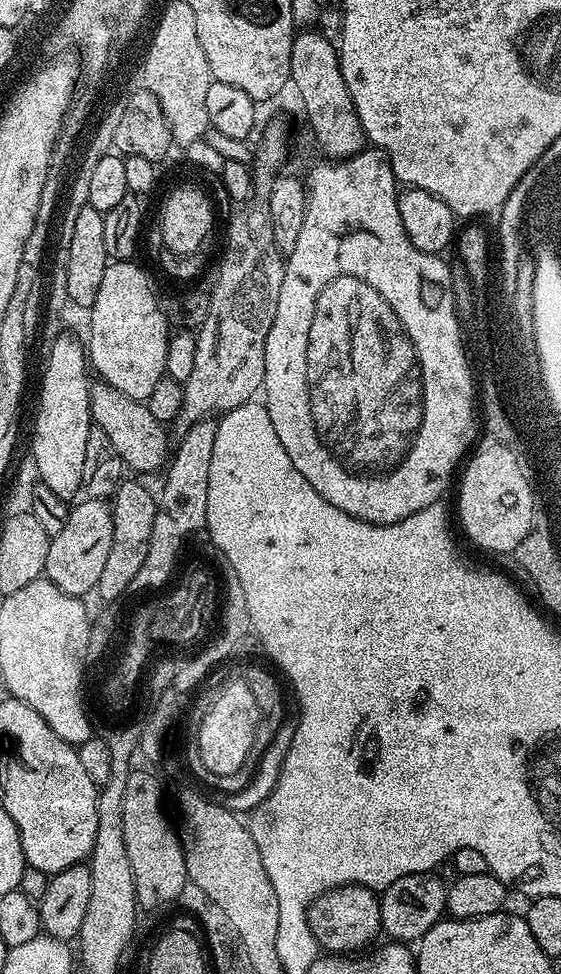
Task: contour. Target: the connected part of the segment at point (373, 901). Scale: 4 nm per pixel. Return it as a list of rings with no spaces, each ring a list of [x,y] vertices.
[[[344,884],[341,888],[329,888],[313,900],[308,929],[312,931],[317,945],[325,953],[359,953],[373,943],[371,940],[376,935],[381,935],[380,896],[373,889],[364,888],[360,884]]]

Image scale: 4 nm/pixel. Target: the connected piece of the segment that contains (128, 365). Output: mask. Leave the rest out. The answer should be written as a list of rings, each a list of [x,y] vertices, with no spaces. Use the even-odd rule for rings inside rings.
[[[132,260],[109,263],[89,316],[92,317],[88,320],[86,355],[95,375],[97,372],[100,375],[97,377],[114,390],[146,401],[154,385],[166,374],[166,346],[170,335],[169,321],[159,309],[158,296],[152,293],[147,274]]]

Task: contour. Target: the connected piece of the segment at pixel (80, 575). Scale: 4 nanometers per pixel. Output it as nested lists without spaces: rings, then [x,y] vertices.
[[[84,498],[81,501],[81,504],[73,503],[67,509],[64,524],[58,530],[58,534],[52,537],[50,550],[46,554],[44,576],[50,582],[54,582],[54,586],[58,586],[58,590],[71,596],[84,598],[87,597],[88,591],[91,593],[95,589],[98,578],[102,578],[102,570],[106,567],[106,557],[110,555],[110,542],[114,542],[114,518],[108,500]]]

